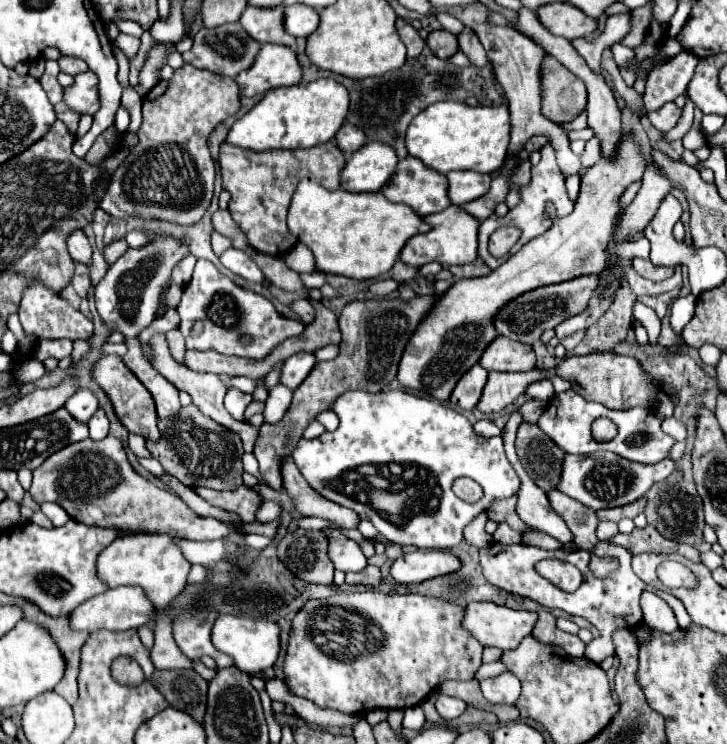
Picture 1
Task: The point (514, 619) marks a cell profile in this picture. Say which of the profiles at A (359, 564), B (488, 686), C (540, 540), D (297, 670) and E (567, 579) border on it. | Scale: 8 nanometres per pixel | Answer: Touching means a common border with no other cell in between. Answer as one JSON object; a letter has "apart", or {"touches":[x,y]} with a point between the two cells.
{"A":"apart","B":"apart","C":"apart","D":{"touches":[468,631]},"E":"apart"}

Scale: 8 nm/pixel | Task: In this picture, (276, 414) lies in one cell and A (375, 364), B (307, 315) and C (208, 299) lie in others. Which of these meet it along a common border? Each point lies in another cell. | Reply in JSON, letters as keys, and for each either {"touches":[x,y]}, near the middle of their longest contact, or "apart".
{"A":{"touches":[285,412]},"B":"apart","C":"apart"}

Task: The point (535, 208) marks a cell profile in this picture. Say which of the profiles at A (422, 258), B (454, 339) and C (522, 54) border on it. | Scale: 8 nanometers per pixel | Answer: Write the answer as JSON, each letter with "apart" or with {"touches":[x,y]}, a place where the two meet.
{"A":{"touches":[477,240]},"B":{"touches":[523,246]},"C":{"touches":[556,160]}}

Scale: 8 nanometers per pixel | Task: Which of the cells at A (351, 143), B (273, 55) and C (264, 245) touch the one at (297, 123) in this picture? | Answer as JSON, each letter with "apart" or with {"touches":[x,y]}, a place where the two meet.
{"A":{"touches":[338,129]},"B":{"touches":[280,87]},"C":{"touches":[275,149]}}

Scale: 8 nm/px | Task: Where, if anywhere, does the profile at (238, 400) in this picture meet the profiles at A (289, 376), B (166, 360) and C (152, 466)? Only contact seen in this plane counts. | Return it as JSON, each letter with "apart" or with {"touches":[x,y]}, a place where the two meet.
{"A":"apart","B":{"touches":[228,411]},"C":"apart"}

